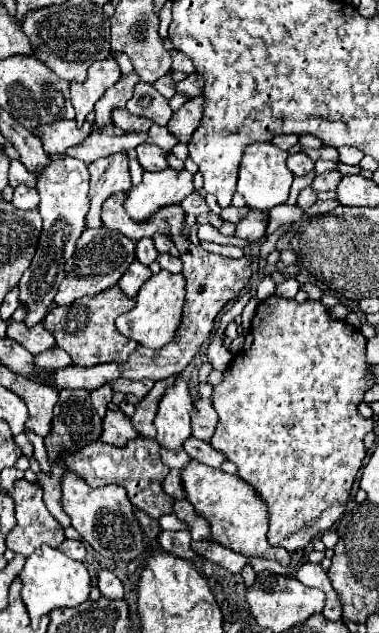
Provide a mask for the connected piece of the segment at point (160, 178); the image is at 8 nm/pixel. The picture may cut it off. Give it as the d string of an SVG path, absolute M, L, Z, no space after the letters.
M145 171L143 181L127 191L125 211L135 223L147 223L159 209L181 205L193 193L193 175L189 171Z

